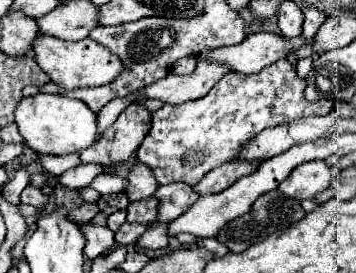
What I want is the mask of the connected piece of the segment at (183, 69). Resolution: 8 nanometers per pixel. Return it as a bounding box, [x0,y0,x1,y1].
[171,55,197,75]

